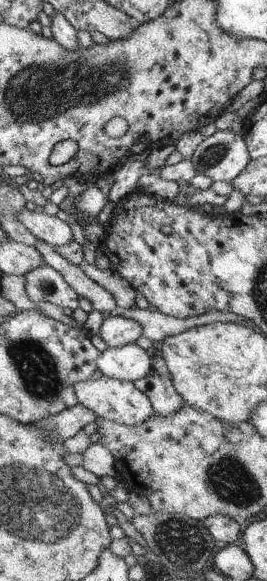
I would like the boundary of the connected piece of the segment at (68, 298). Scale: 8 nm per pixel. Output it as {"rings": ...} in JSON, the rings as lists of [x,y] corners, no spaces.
{"rings":[[[50,265],[42,266],[25,274],[25,290],[34,302],[52,302],[60,310],[78,308],[78,295],[67,280]]]}

